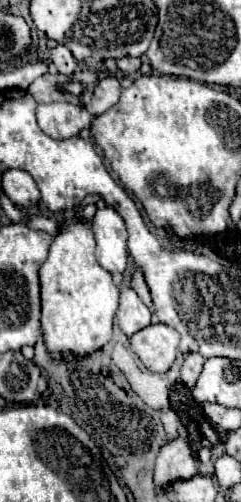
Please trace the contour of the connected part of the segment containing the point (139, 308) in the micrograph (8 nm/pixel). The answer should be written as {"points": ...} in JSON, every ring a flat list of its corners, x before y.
{"points":[[131,288,121,292,117,324,125,336,133,336,137,330,151,324,151,310,141,302,141,298]]}

